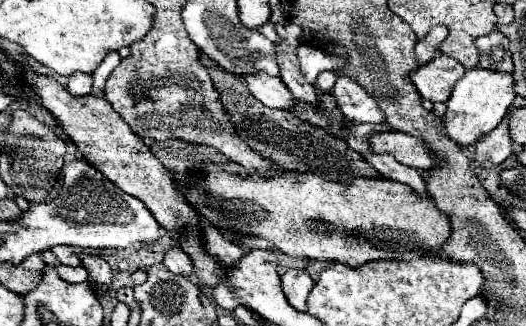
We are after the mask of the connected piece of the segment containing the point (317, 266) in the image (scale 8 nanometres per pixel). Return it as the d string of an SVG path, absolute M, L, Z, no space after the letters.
M310 261L306 267L313 280L318 280L319 274L328 268L331 268L335 263L333 261Z

